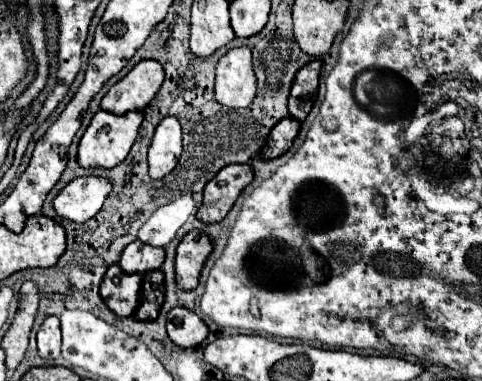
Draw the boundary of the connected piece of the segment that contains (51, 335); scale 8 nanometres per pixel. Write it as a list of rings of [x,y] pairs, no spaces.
[[[49,316],[41,324],[41,328],[37,332],[37,348],[39,348],[39,356],[45,360],[59,356],[61,330],[59,330],[59,318],[57,316]]]

